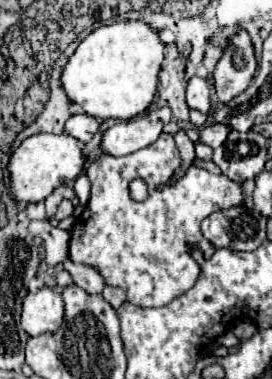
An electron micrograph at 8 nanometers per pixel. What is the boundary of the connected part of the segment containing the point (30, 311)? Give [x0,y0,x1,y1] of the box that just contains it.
[21,288,65,336]

